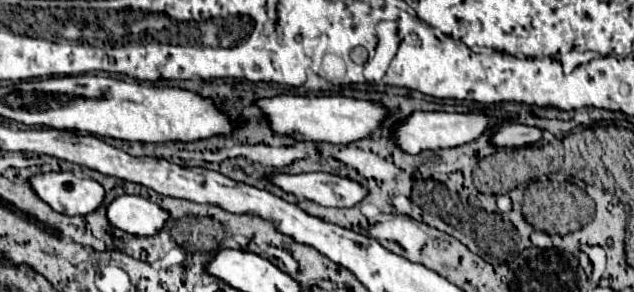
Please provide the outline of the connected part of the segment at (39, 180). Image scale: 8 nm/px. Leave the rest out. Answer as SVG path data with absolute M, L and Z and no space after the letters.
M70 172L36 174L28 182L38 198L60 214L88 214L104 200L104 188L96 180L78 178Z

